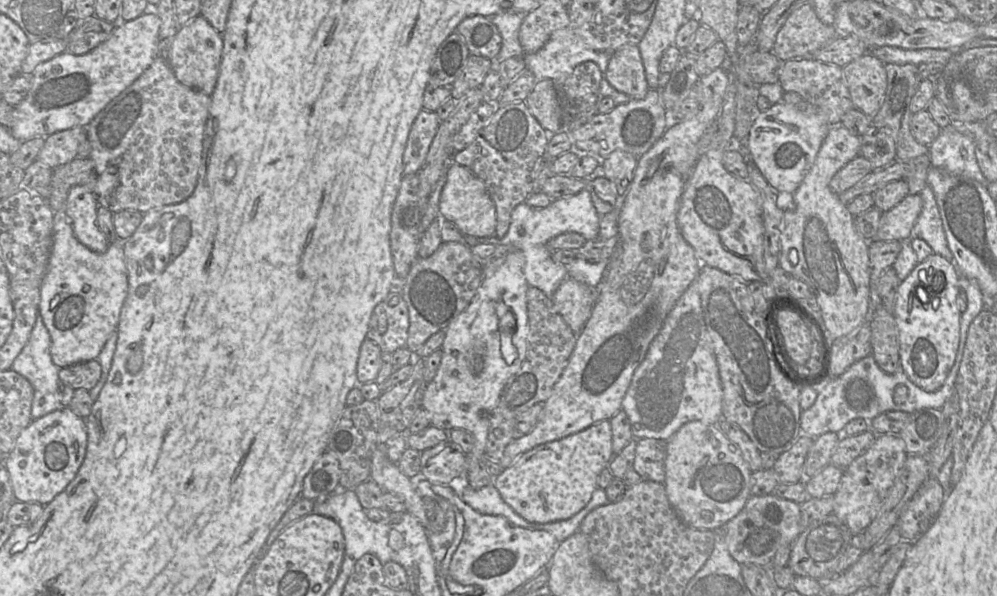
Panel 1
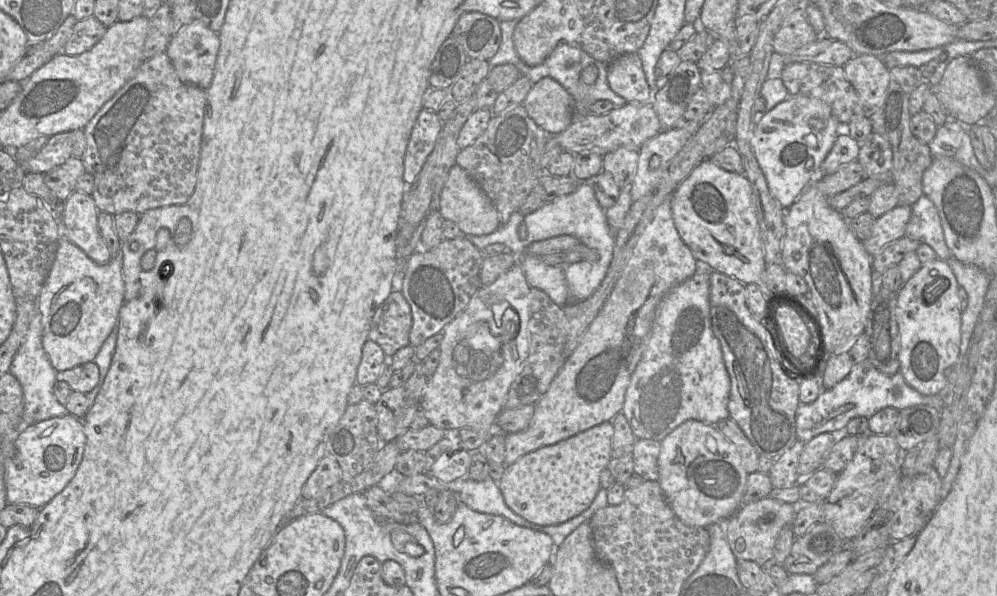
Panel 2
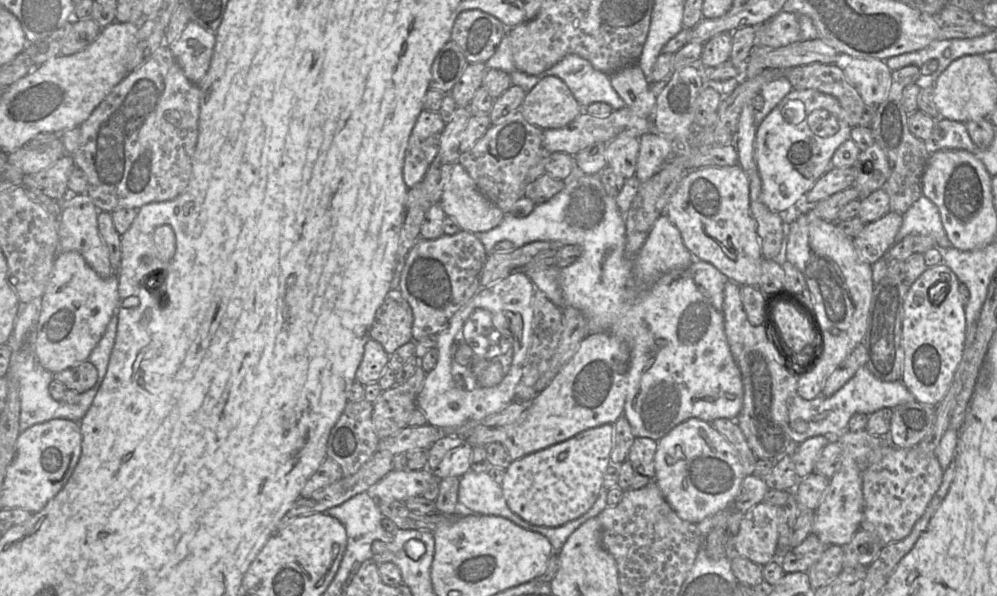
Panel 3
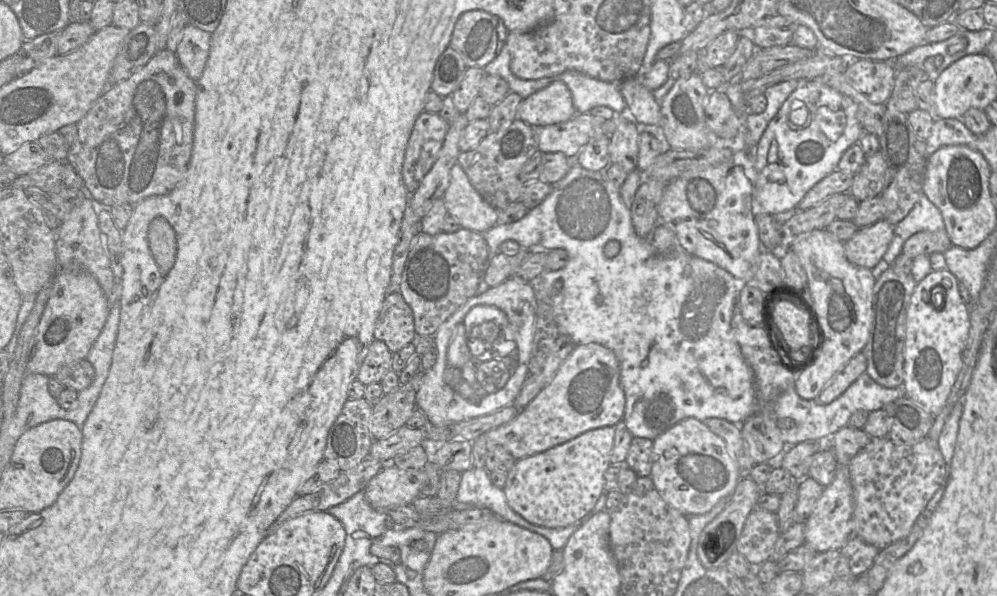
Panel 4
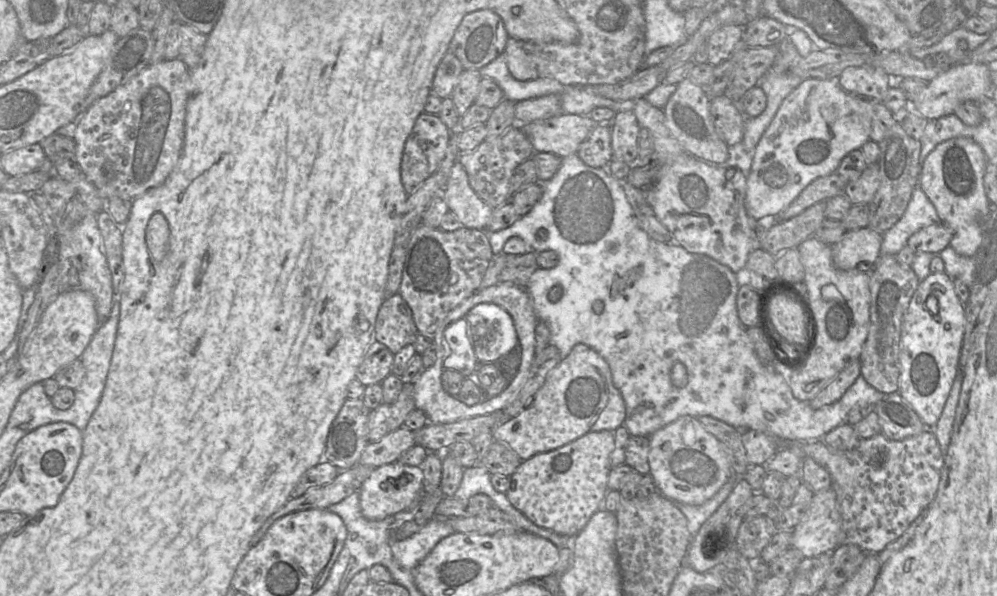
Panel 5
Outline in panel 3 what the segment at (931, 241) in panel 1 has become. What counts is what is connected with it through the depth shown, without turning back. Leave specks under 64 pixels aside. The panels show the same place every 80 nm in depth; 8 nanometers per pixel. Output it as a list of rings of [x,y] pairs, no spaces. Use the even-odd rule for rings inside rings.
[[[921,195],[903,214],[902,224],[894,243],[911,234],[930,236],[939,249],[950,247],[938,207],[924,195]]]

